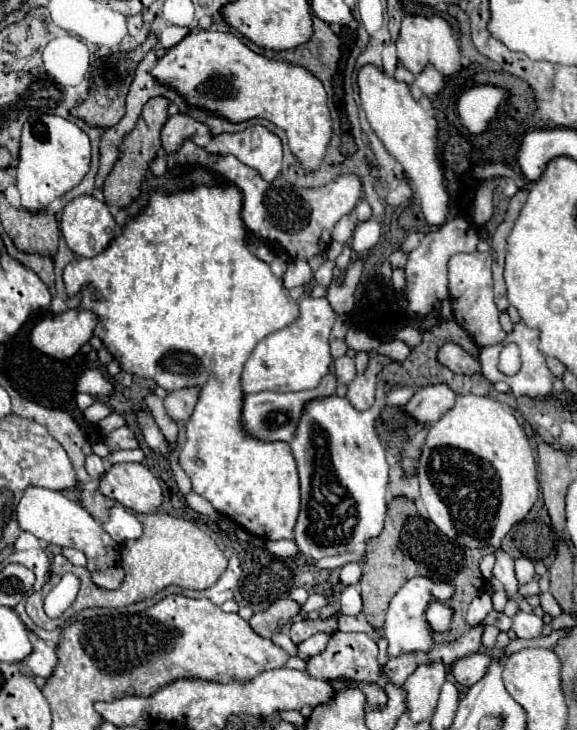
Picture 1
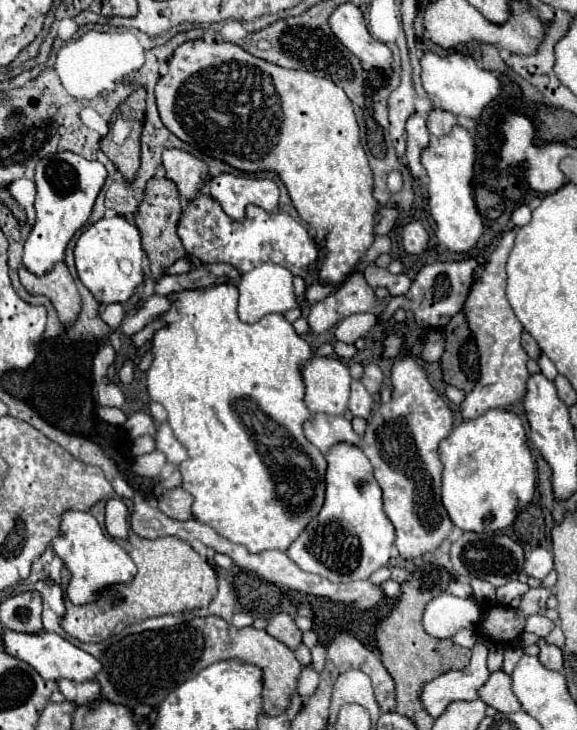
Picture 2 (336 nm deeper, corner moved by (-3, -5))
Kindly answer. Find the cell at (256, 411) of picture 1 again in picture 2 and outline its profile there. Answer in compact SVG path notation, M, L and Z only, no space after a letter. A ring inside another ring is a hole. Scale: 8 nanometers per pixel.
M312 414L310 420L304 422L304 436L312 442L322 454L330 450L338 440L346 440L350 444L360 444L360 436L354 434L350 420L344 416L330 414Z

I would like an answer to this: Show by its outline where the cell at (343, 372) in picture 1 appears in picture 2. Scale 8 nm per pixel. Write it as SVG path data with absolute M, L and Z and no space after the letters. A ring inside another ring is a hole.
M360 380L352 382L352 390L350 390L350 402L348 408L354 416L360 418L368 418L370 410L372 410L372 396L368 394L368 390L364 388L364 384Z

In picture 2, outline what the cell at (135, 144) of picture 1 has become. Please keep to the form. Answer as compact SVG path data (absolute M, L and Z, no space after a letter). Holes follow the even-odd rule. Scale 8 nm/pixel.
M156 176L150 178L146 184L144 200L138 206L138 212L134 216L134 222L142 236L142 248L150 258L150 270L152 270L154 280L162 278L164 268L168 268L170 264L174 264L178 258L182 258L186 254L186 250L182 248L182 242L176 234L176 224L178 224L180 214L182 214L182 208L180 208L180 194L178 194L176 184L168 178L156 178Z

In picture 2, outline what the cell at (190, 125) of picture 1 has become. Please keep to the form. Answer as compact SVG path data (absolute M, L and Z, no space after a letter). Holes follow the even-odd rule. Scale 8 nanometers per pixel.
M168 148L162 156L162 164L166 170L166 178L176 182L180 194L188 200L198 194L200 178L208 174L208 166L204 160L178 148Z

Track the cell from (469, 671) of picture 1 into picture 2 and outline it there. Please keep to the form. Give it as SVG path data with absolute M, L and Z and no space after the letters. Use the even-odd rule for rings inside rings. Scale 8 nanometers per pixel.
M502 670L492 672L488 676L488 680L478 688L478 696L482 702L504 714L518 712L522 708L518 698L510 690L510 676Z

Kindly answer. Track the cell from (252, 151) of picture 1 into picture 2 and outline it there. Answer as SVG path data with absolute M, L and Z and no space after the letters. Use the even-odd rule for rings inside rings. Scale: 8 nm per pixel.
M220 174L214 176L208 184L210 196L220 202L224 212L232 220L242 220L246 204L254 204L266 208L268 212L278 206L278 186L272 178L256 178L256 176L236 176L236 174Z

